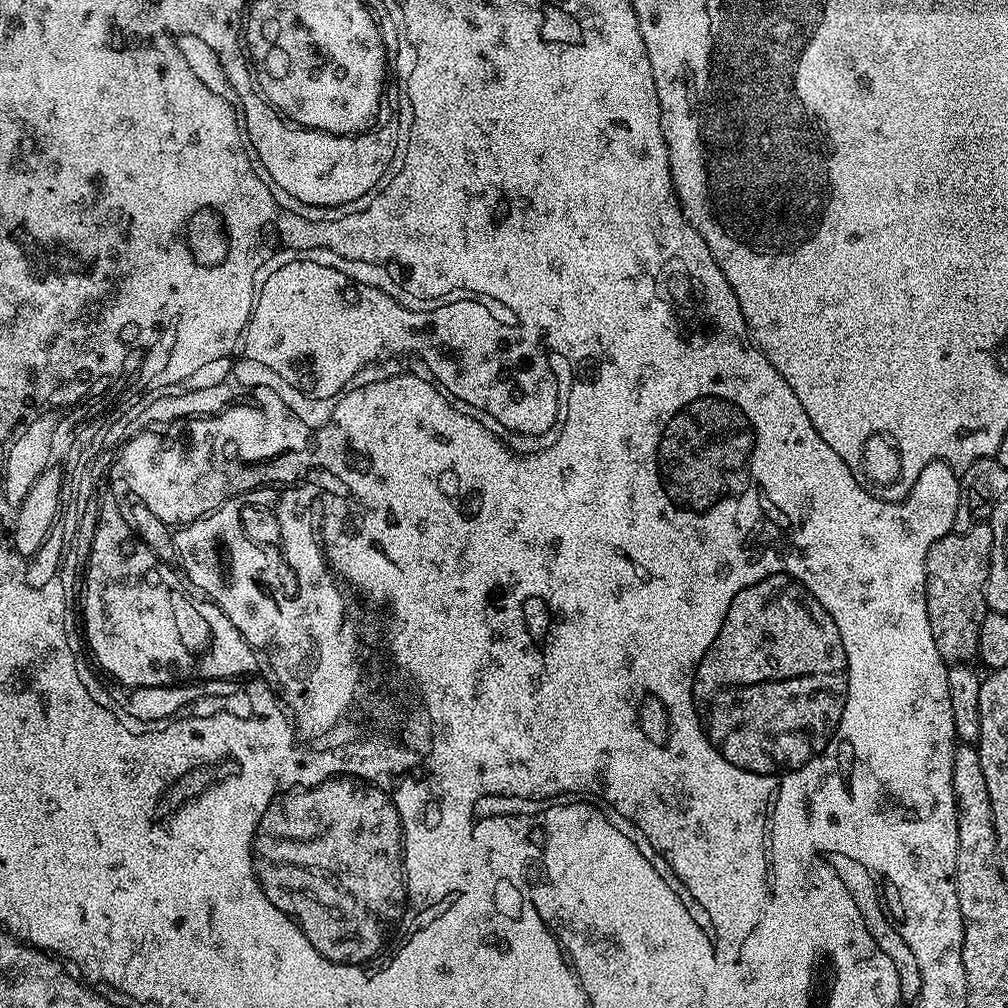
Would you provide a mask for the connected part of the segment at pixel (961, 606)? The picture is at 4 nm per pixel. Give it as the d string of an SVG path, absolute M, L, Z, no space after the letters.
M987 523L976 524L965 532L953 530L947 536L938 538L926 554L926 614L930 618L930 630L934 634L934 646L938 646L938 654L949 665L977 659L978 626L986 611L984 583L988 577L988 555L992 552L993 543L991 527Z

